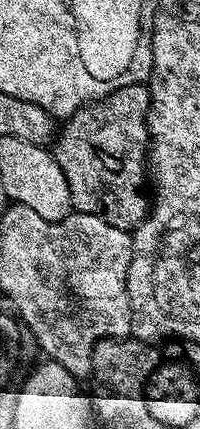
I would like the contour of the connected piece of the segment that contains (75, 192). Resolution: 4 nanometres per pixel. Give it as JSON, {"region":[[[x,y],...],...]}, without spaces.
{"region":[[[137,82],[119,90],[113,90],[97,102],[89,102],[71,114],[61,123],[52,143],[52,153],[56,164],[64,172],[70,189],[70,205],[79,214],[95,214],[121,230],[133,231],[145,220],[150,209],[148,197],[148,147],[150,133],[146,127],[146,117],[150,107],[149,85]]]}

